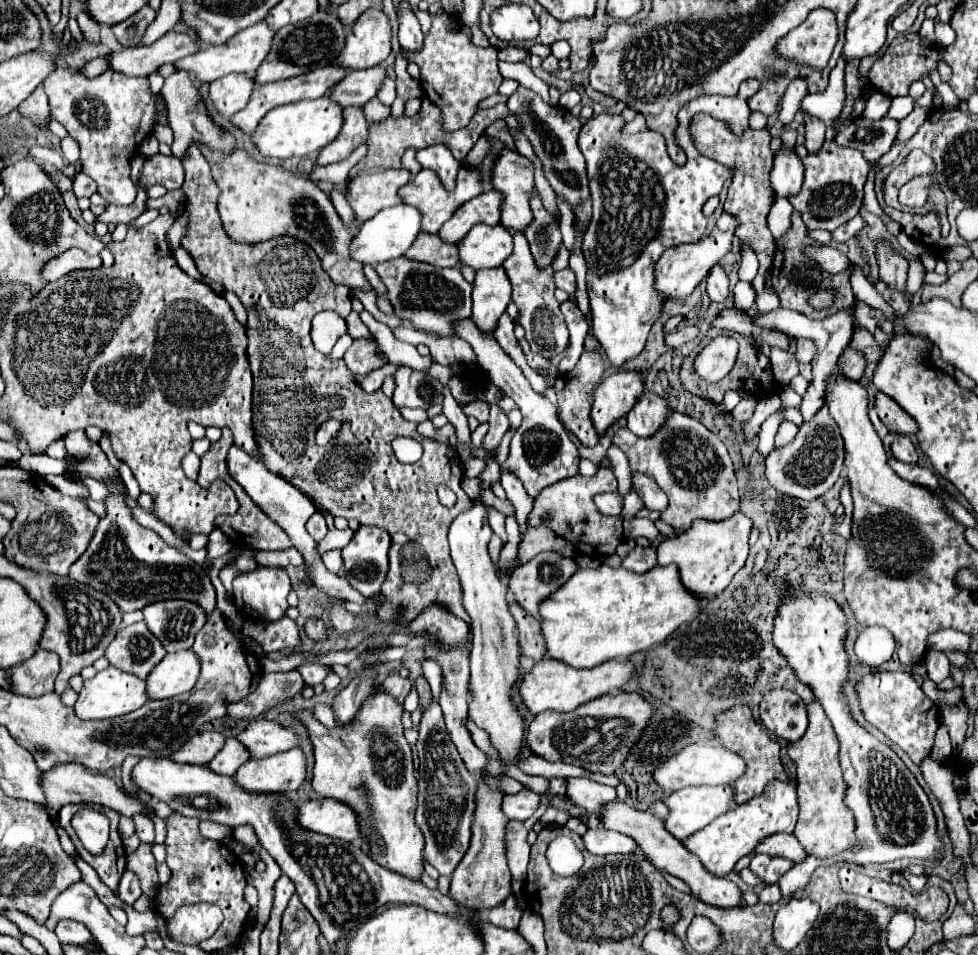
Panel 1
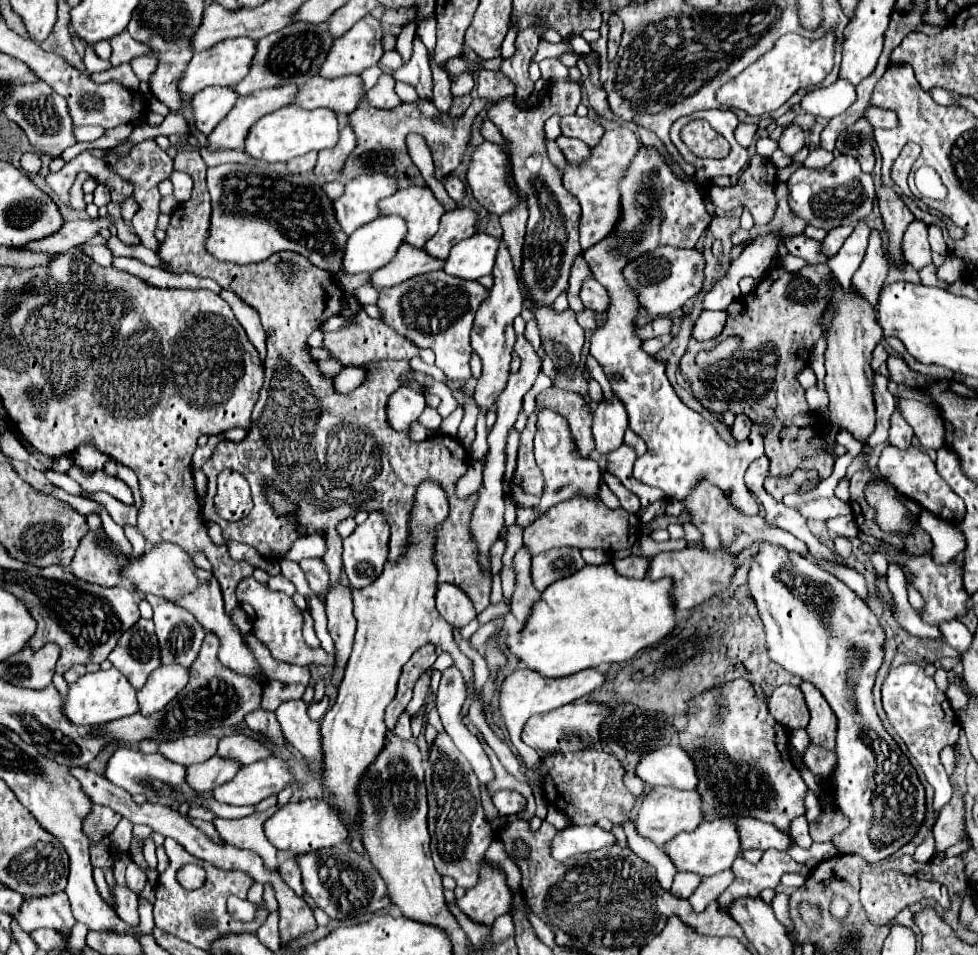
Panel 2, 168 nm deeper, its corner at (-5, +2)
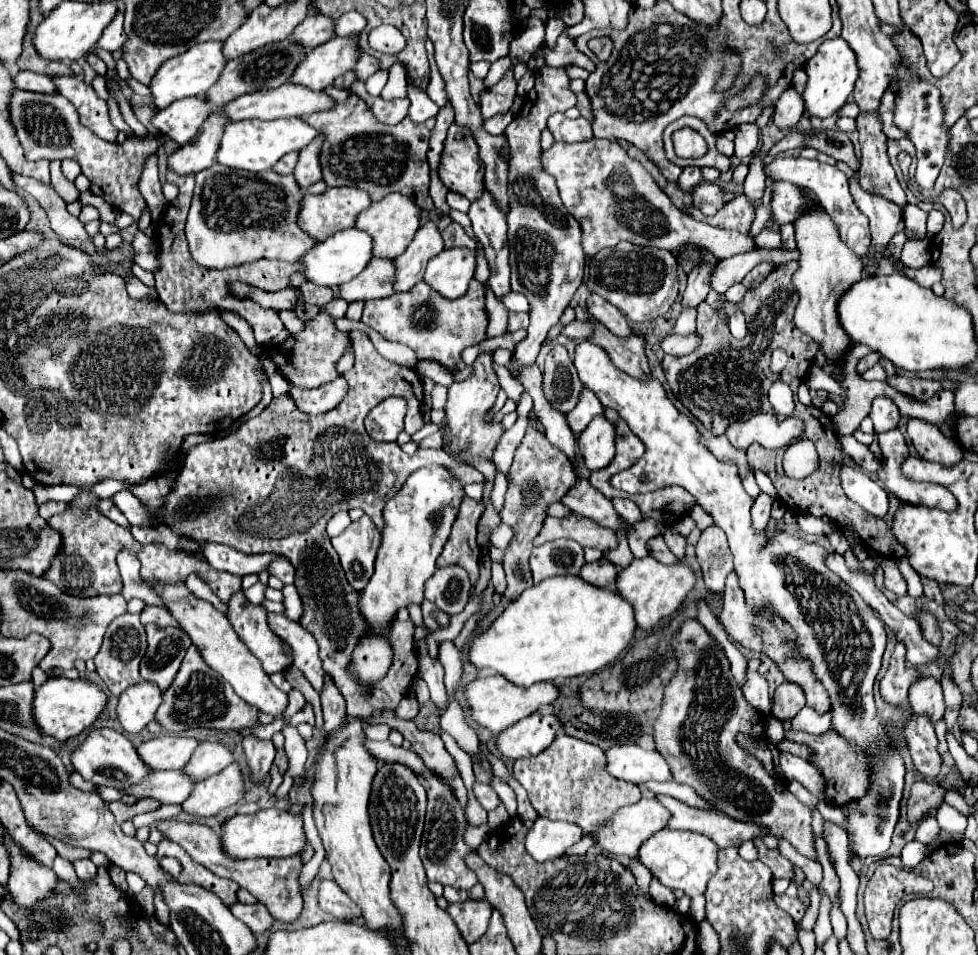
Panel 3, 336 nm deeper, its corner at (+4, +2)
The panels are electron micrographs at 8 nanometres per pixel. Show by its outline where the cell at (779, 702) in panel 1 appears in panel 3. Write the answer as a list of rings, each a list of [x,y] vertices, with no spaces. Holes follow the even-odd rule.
[[[781,683],[773,695],[773,715],[789,721],[805,707],[805,693],[797,683]]]

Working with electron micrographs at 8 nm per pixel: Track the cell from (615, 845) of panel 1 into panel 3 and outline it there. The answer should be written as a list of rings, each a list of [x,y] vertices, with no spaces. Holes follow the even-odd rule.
[[[537,817],[533,827],[525,835],[527,853],[543,863],[547,859],[561,857],[567,847],[583,839],[583,831],[567,821],[551,821],[547,817]]]

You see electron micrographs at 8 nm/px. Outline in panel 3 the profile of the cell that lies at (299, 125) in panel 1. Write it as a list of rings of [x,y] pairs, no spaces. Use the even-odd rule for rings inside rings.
[[[299,117],[273,119],[273,121],[243,121],[243,123],[235,121],[235,123],[227,123],[225,131],[223,131],[223,141],[221,141],[219,151],[217,151],[217,163],[225,165],[225,167],[231,167],[231,169],[261,173],[265,169],[271,169],[285,153],[303,149],[315,137],[317,137],[315,129],[311,129]]]

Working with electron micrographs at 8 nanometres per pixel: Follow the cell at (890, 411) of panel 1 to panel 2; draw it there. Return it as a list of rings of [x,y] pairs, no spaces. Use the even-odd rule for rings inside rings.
[[[898,399],[898,409],[926,449],[944,447],[944,425],[936,409],[918,399]]]

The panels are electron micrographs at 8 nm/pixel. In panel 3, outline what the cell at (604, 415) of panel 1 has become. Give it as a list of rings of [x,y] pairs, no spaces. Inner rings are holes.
[[[595,417],[579,435],[579,451],[589,471],[607,467],[615,455],[615,429],[605,417]]]

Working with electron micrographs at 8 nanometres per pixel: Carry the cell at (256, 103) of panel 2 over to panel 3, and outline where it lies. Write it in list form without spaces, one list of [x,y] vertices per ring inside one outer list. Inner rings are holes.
[[[219,111],[211,121],[205,121],[199,127],[199,133],[183,147],[179,147],[167,159],[169,171],[177,175],[195,175],[203,169],[209,169],[215,163],[215,149],[219,149],[219,137],[223,135],[223,117],[219,119]]]

